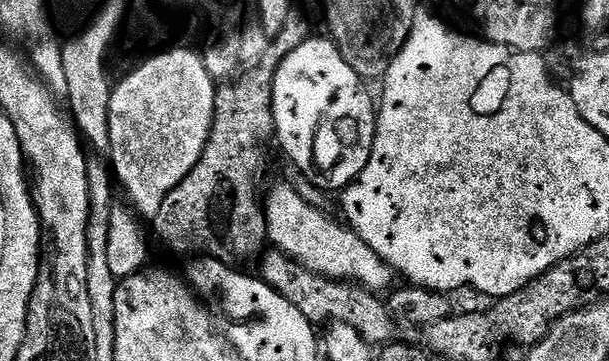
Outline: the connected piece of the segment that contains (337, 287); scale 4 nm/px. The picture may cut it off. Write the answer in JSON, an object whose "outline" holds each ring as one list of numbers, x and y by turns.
{"outline":[[278,249,268,250,259,265,258,274,263,282,268,283,277,293,281,293,285,301,297,305,297,309,301,309,301,313,305,313,305,317,313,325,344,323,355,327,357,333,361,333,372,345,392,342,394,335,391,334,394,333,395,327,397,328,397,323,387,310,386,302,378,294,364,291,362,287,345,283,341,279,326,279,324,275,306,271,297,260,291,259,286,252]]}

